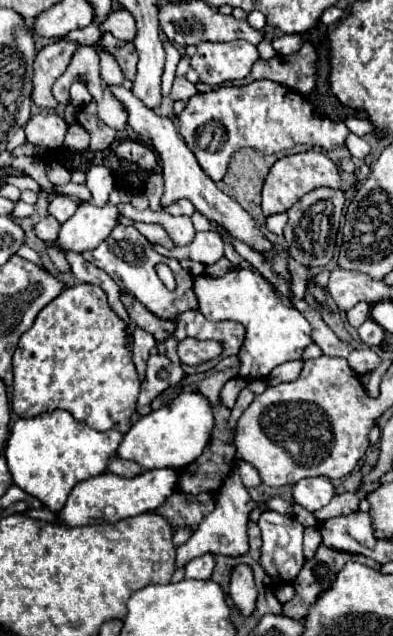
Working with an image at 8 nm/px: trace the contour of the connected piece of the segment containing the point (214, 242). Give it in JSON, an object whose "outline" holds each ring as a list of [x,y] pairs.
{"outline":[[[214,231],[196,233],[196,237],[190,245],[177,246],[172,250],[167,250],[156,244],[153,244],[153,247],[155,251],[165,257],[175,258],[179,261],[192,259],[192,261],[198,261],[202,265],[214,265],[218,259],[222,259],[222,237]]]}

